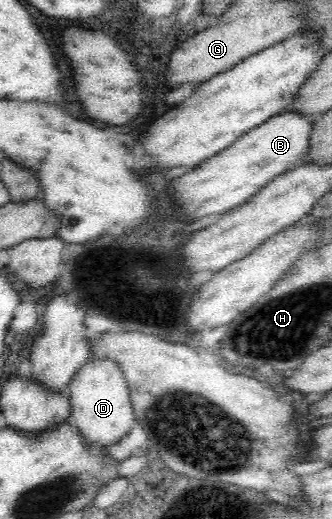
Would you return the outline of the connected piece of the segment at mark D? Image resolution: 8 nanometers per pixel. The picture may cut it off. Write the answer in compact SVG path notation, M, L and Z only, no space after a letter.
M90 354L71 378L68 395L72 407L69 420L76 430L83 434L87 443L101 441L107 447L120 440L125 433L129 433L136 420L131 396L129 396L129 384L123 376L121 366L111 356L97 358Z

